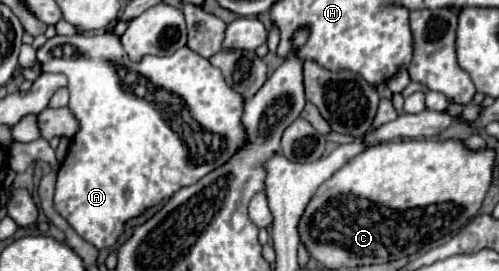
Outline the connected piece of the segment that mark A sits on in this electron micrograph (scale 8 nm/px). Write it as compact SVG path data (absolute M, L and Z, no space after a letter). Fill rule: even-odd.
M112 31L72 37L56 35L38 49L38 61L44 71L64 73L68 77L68 109L78 119L78 131L58 171L54 209L84 241L98 249L112 247L130 219L140 217L146 209L172 197L178 189L194 185L226 163L238 147L246 147L248 143L246 129L242 127L242 95L226 85L218 67L210 65L208 59L190 47L182 47L170 57L146 55L140 61L132 61L120 37ZM204 135L218 135L218 143L198 141Z

